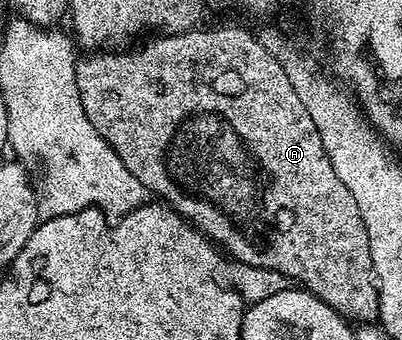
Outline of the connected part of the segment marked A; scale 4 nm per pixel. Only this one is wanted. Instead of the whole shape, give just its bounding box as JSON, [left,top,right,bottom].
[75,26,379,323]

